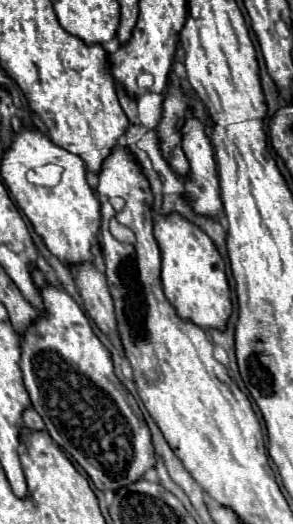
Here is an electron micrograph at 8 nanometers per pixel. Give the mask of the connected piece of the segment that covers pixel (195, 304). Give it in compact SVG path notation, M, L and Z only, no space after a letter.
M170 215L164 221L154 223L154 237L162 253L162 287L166 299L172 303L180 319L192 321L202 329L224 331L232 315L230 285L226 279L226 265L220 257L216 245L206 233L196 225L182 219L180 215Z

